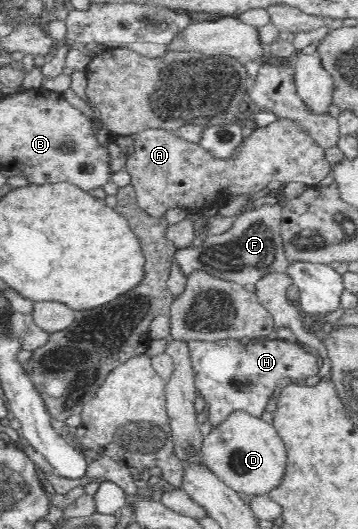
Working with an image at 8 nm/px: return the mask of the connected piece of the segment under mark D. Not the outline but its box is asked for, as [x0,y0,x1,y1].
[199,409,285,496]

